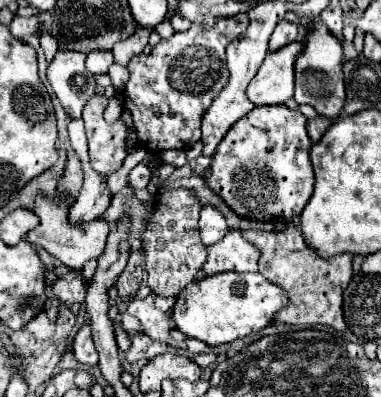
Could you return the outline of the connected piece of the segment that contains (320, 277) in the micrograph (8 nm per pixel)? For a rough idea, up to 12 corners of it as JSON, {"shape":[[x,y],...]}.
{"shape":[[296,228],[242,230],[284,288],[286,324],[344,330],[352,256],[320,260]]}

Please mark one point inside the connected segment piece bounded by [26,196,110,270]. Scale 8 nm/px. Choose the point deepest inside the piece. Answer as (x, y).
(73, 245)

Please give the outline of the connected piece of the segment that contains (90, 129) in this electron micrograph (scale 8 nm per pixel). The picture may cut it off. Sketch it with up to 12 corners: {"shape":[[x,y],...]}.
{"shape":[[92,96],[82,112],[90,166],[110,176],[126,158],[122,120],[102,118],[106,96]]}

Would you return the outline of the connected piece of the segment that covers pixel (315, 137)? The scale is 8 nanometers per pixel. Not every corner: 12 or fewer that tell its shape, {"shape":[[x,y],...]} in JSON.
{"shape":[[316,116],[306,126],[310,140],[316,144],[330,128],[332,120]]}

